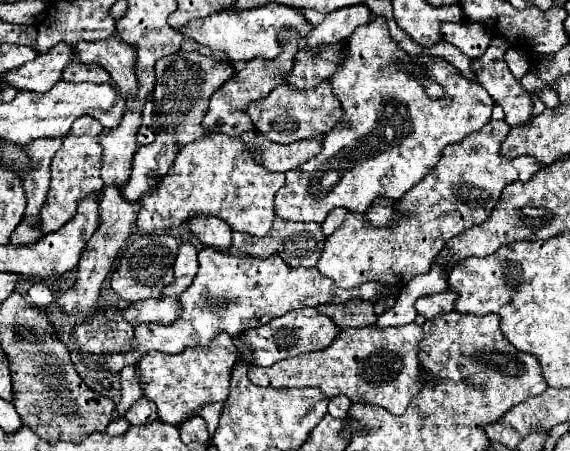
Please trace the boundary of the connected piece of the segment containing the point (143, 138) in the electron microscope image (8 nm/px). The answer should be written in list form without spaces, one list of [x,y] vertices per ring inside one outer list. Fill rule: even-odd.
[[[151,98],[147,100],[147,104],[145,104],[145,108],[143,108],[143,126],[141,126],[141,132],[137,134],[137,142],[139,142],[139,146],[145,146],[145,144],[151,144],[153,142],[153,130],[151,130],[151,108],[153,108],[153,104],[151,104]]]

